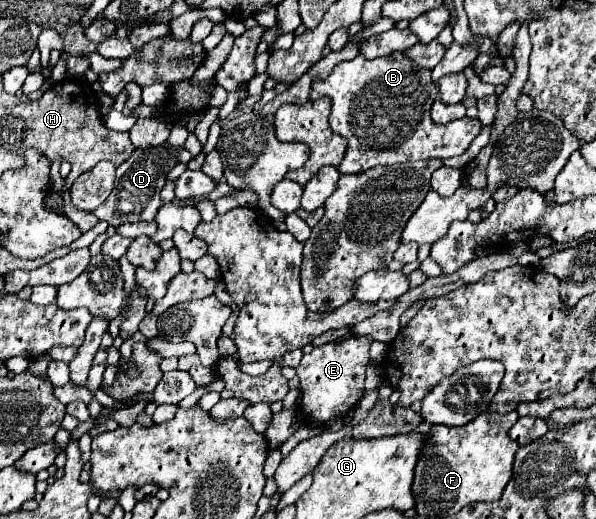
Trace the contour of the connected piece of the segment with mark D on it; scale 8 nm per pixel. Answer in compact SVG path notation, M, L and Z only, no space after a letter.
M176 125L166 143L162 143L158 147L134 149L132 157L128 157L128 161L120 163L116 167L116 185L114 185L108 201L104 201L104 205L100 205L100 209L94 209L94 215L102 221L108 221L114 227L122 225L122 223L134 223L134 221L152 221L162 205L160 191L166 183L168 173L178 165L178 153L180 153L180 149L184 149L186 137L188 137L186 127Z

